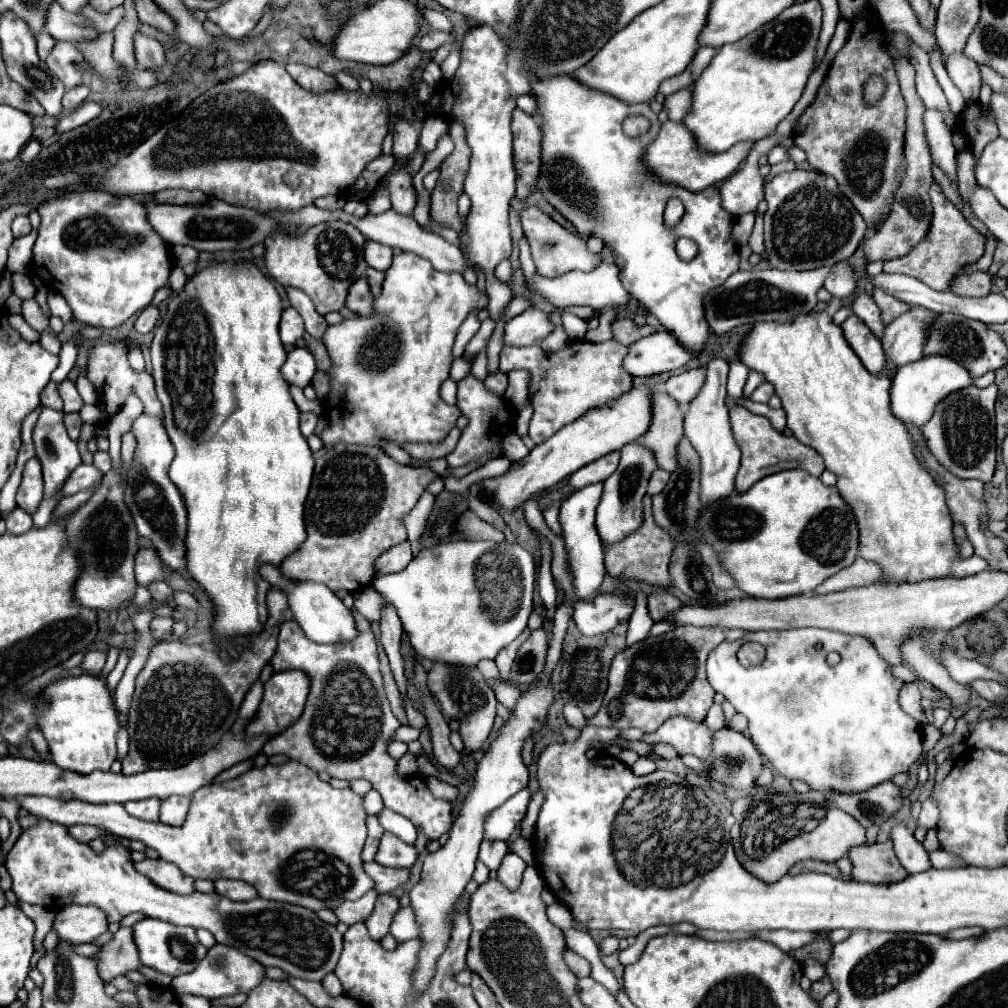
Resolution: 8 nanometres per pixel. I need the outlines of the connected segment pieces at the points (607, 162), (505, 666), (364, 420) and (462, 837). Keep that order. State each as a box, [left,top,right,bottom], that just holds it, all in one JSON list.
[[532,75,740,359],[496,627,530,679],[320,251,488,445],[410,671,554,991]]

